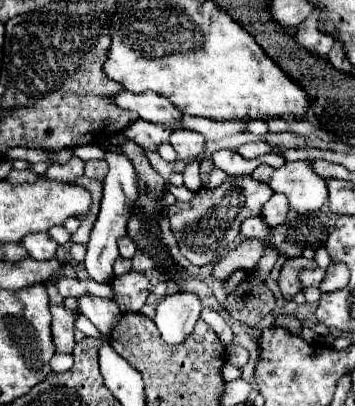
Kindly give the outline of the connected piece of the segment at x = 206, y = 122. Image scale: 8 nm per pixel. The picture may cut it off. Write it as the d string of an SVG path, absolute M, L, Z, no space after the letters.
M181 116L181 126L185 130L195 130L201 132L207 140L217 140L223 136L231 136L237 132L247 132L243 120L231 120L231 122L217 122L213 118L203 118L203 116Z

